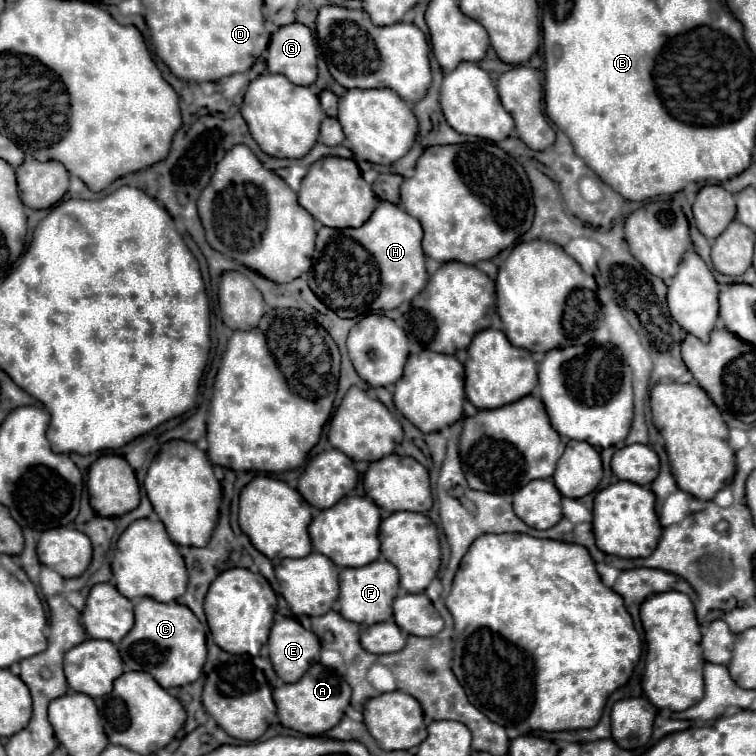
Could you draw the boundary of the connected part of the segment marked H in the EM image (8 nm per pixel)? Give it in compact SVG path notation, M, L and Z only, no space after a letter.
M382 201L372 217L358 229L340 231L322 227L318 231L312 257L310 289L338 317L360 317L376 311L396 309L404 301L412 301L428 281L424 265L426 257L420 241L420 221L410 217L400 205L388 201Z

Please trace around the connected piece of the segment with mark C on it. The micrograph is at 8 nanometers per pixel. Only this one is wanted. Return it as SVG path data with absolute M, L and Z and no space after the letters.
M142 597L136 607L132 631L118 643L118 651L128 671L146 671L164 689L182 687L196 681L207 659L206 633L196 615L180 603L158 603Z

